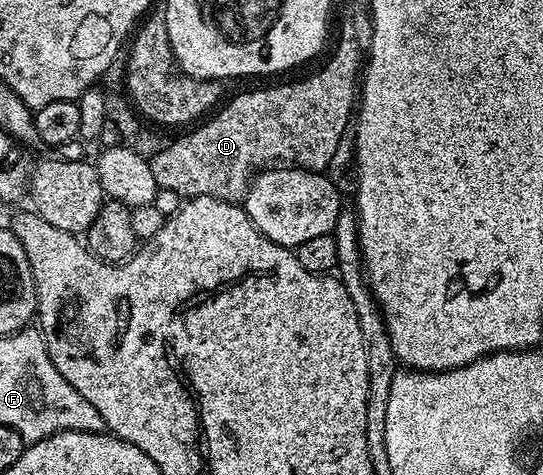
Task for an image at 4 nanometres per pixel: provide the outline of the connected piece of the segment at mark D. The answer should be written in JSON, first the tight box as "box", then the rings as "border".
{"box":[149,26,363,204],"border":[[[350,26],[343,28],[341,41],[338,42],[333,57],[314,76],[297,80],[294,84],[277,84],[274,88],[241,92],[229,105],[226,103],[216,114],[210,115],[204,122],[189,130],[194,132],[189,132],[178,140],[170,139],[165,147],[159,150],[159,154],[149,160],[157,187],[175,190],[175,194],[183,198],[210,196],[235,204],[244,201],[249,181],[270,166],[292,166],[305,168],[309,172],[324,173],[339,147],[340,140],[350,131],[355,105],[359,100],[359,73],[363,68],[363,50],[356,41],[355,30]]]}

